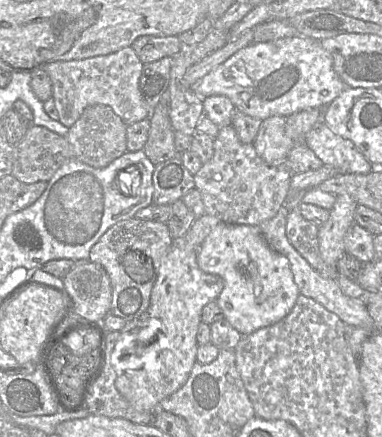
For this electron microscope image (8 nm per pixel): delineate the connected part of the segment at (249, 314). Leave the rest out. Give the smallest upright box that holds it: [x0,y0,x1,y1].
[197,222,300,335]

